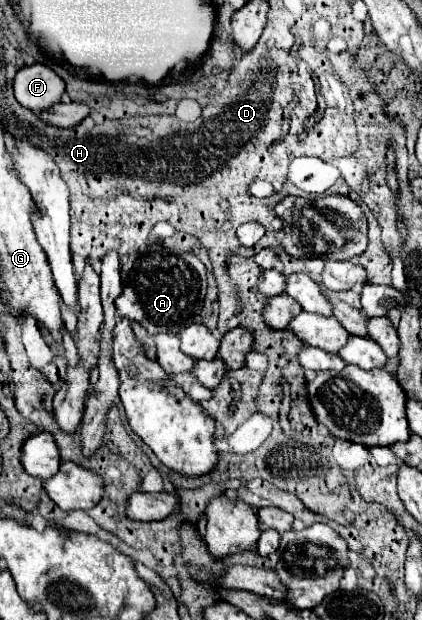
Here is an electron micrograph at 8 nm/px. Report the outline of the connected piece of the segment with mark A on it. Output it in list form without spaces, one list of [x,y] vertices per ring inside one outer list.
[[[162,245],[148,247],[140,255],[130,255],[126,259],[126,265],[122,265],[122,285],[124,291],[120,299],[116,299],[116,309],[120,317],[126,317],[130,321],[138,321],[150,335],[158,333],[180,333],[188,323],[194,323],[202,311],[204,295],[206,295],[206,267],[202,261],[190,253],[180,253]]]

